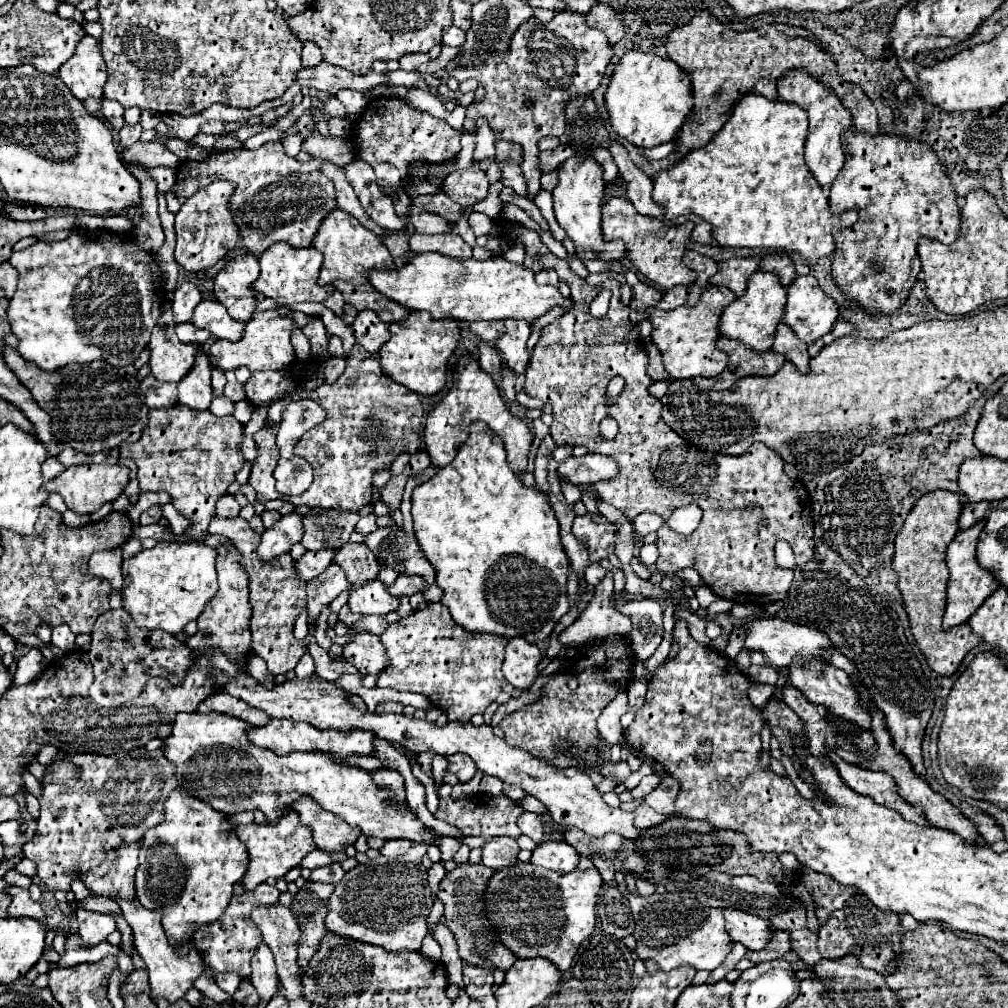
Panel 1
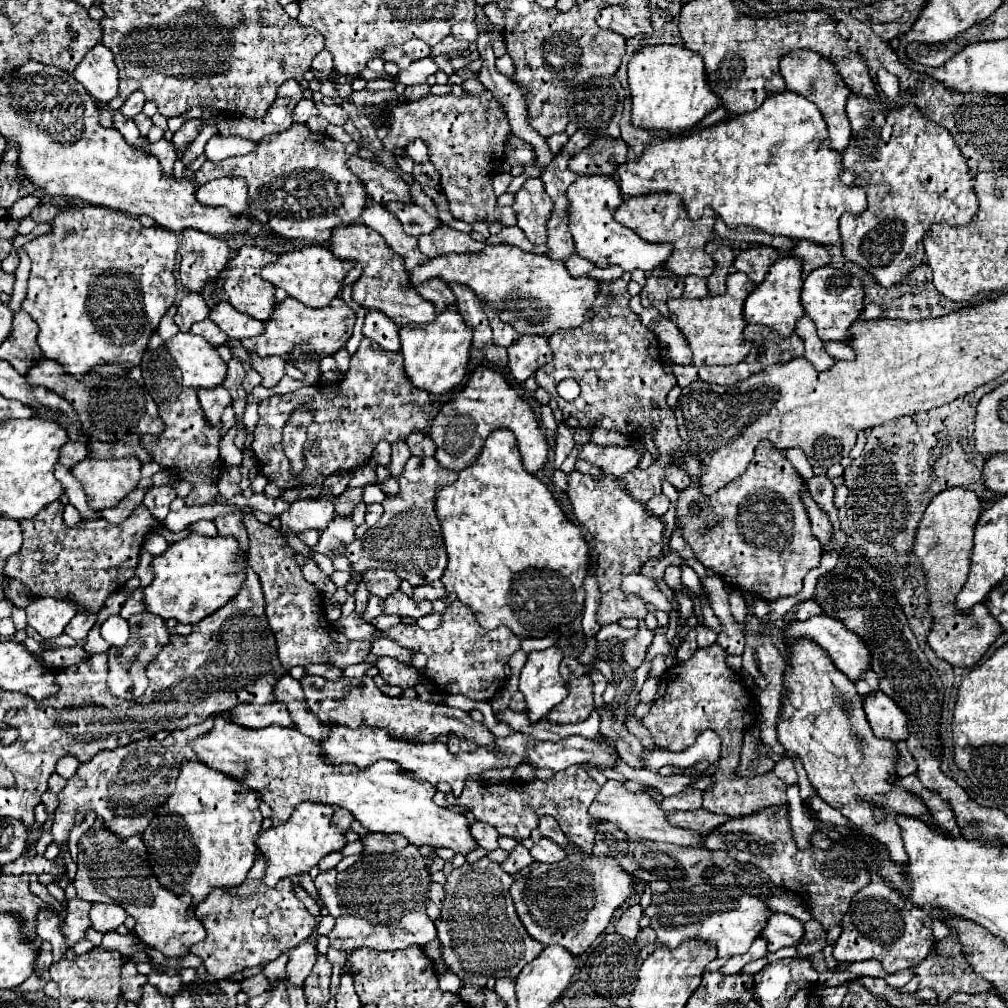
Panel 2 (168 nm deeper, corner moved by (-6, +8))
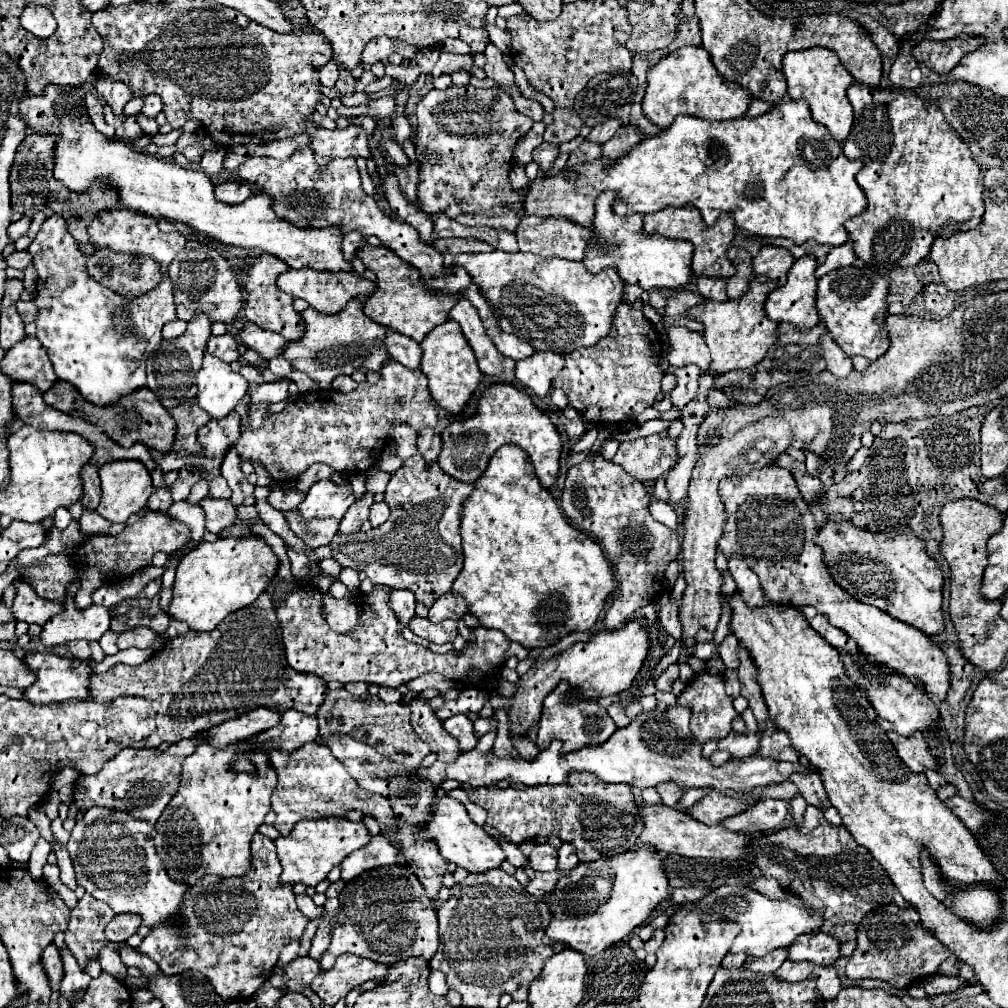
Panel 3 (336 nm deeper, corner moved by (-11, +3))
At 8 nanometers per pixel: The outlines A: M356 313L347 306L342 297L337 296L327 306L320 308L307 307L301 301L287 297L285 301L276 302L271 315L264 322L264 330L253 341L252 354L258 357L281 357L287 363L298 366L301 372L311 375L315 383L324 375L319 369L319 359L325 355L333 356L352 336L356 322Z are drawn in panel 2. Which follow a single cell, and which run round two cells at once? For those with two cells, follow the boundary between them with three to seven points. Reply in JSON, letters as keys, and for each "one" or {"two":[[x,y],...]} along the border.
{"A":"one"}

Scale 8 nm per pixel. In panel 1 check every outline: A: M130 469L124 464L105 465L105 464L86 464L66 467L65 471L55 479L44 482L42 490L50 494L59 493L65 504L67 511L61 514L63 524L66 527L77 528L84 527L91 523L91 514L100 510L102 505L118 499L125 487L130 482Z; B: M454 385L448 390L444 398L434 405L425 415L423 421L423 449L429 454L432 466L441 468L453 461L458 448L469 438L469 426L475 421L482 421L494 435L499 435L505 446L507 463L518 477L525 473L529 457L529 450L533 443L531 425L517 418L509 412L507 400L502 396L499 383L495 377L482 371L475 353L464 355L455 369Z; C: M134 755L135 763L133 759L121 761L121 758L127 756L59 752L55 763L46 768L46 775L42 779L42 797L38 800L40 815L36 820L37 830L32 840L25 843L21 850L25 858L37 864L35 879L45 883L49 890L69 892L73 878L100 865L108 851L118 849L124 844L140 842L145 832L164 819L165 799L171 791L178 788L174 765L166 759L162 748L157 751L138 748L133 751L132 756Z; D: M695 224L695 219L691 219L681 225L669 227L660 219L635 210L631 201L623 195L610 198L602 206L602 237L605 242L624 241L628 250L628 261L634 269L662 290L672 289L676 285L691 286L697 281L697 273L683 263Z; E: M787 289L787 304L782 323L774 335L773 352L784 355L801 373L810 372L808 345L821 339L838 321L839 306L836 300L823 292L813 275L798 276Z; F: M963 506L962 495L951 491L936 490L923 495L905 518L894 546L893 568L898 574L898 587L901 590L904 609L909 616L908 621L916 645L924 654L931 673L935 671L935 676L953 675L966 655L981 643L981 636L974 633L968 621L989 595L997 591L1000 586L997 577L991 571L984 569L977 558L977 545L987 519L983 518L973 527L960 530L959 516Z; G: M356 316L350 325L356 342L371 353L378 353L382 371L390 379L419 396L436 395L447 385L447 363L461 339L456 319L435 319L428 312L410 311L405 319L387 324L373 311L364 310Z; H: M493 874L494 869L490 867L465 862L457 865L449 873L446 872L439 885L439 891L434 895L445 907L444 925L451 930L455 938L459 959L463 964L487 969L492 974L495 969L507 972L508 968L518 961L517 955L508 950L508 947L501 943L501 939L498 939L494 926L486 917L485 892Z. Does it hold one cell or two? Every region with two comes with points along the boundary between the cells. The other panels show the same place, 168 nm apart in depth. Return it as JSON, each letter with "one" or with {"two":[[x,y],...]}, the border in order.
{"A":{"two":[[67,508],[79,514],[90,514]]},"B":"one","C":"one","D":"one","E":{"two":[[782,322],[795,334],[807,345]]},"F":{"two":[[960,530],[946,546],[945,559],[949,575],[941,625],[950,629],[967,622]]},"G":{"two":[[390,324],[389,337],[378,352]]},"H":"one"}

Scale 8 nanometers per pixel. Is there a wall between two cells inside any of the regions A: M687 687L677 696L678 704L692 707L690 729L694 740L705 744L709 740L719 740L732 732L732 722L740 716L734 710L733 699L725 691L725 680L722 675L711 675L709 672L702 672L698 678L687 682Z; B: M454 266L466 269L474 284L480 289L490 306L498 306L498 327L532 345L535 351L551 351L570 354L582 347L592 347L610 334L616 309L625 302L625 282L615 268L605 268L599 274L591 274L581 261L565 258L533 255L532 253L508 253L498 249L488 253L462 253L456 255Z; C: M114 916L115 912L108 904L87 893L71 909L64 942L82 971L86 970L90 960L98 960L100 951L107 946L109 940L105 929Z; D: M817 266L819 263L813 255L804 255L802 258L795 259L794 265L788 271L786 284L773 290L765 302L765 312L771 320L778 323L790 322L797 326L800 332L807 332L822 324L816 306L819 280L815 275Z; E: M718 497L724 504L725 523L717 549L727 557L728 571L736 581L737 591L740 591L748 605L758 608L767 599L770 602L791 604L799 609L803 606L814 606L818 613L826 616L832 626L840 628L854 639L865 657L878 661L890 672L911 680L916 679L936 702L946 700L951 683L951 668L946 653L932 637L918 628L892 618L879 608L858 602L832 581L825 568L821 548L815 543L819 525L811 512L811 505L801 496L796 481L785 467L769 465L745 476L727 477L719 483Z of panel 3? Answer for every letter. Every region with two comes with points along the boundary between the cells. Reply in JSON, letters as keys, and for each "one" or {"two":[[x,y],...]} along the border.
{"A":"one","B":"one","C":"one","D":"one","E":{"two":[[726,556],[738,552],[744,558],[746,564],[758,578],[765,598]]}}

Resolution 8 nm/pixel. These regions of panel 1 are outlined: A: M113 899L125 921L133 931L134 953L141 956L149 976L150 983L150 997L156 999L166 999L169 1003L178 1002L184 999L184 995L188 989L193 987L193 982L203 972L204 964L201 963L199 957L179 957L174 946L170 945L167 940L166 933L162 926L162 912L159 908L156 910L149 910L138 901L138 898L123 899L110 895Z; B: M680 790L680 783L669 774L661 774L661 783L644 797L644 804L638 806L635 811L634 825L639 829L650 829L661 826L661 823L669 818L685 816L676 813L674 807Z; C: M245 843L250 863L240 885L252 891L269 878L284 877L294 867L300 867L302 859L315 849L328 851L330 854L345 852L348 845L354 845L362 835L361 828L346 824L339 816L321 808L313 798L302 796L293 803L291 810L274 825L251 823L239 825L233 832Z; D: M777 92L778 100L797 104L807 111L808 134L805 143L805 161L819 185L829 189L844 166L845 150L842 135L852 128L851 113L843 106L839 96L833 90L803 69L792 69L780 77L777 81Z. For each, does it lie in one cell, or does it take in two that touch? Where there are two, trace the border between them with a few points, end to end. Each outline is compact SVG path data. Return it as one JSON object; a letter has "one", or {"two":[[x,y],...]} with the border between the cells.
{"A":"one","B":{"two":[[644,804],[648,804],[660,813],[676,813]]},"C":{"two":[[292,807],[299,816],[299,820],[309,828],[312,839],[318,848]]},"D":"one"}

